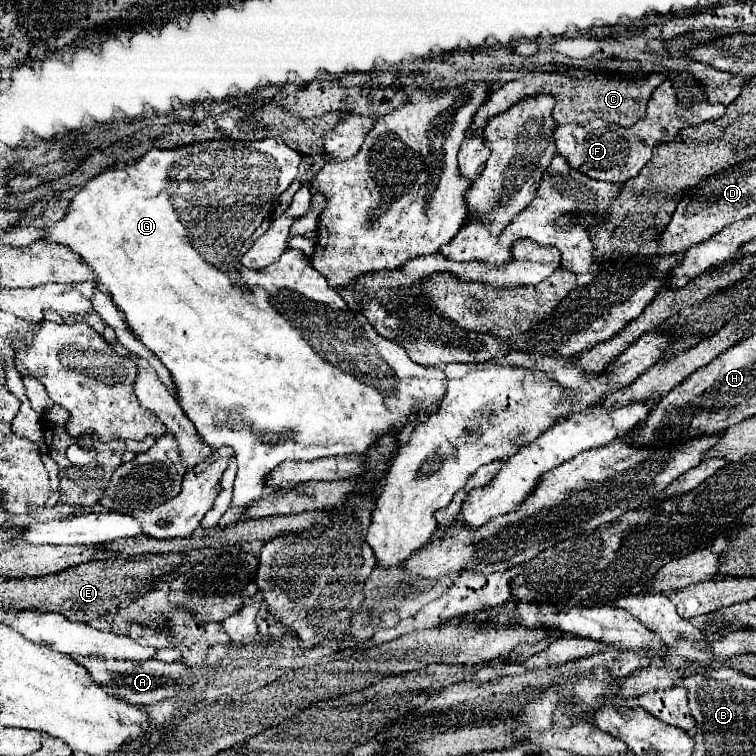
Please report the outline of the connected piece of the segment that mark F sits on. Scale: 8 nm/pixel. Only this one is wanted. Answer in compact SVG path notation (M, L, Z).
M662 82L646 108L644 118L636 122L630 128L620 128L620 126L608 126L602 120L592 120L588 124L564 124L554 130L556 138L556 148L558 152L568 160L568 164L578 170L580 174L586 174L594 180L604 180L604 182L614 182L614 184L624 184L626 180L634 178L648 162L652 148L658 146L660 142L670 142L682 128L688 126L698 126L712 122L724 114L722 104L710 104L708 100L702 100L694 104L690 110L686 106L680 106L676 100L680 82Z

